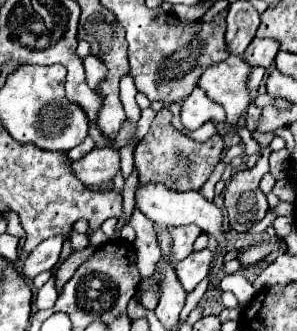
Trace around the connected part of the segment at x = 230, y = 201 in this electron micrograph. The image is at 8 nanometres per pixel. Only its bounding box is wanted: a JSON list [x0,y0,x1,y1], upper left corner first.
[224,145,272,235]

